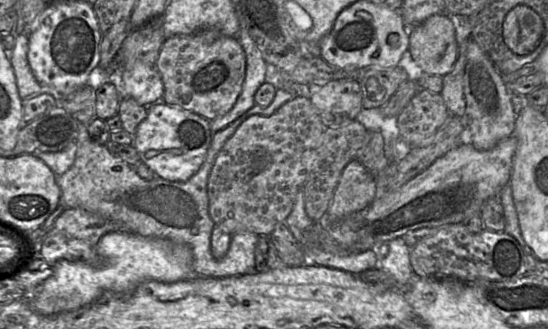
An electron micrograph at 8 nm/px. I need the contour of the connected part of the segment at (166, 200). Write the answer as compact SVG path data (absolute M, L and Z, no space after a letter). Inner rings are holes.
M277 89L268 106L255 104L228 126L213 133L203 164L184 182L171 182L158 176L149 181L142 179L133 168L110 154L104 145L95 143L89 136L87 126L78 123L75 160L64 174L56 176L61 193L60 206L98 214L122 224L129 232L141 237L166 239L186 245L191 250L192 266L198 276L221 278L258 273L255 271L255 247L260 235L231 235L225 256L219 260L212 256L210 238L215 225L209 215L208 178L219 151L246 119L253 115L271 116L293 98L288 91Z

